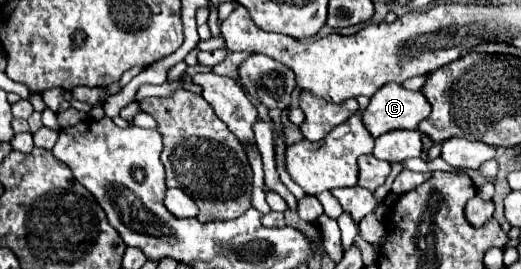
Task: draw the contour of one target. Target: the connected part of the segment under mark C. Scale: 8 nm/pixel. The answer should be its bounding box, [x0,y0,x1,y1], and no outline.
[362,84,430,138]

